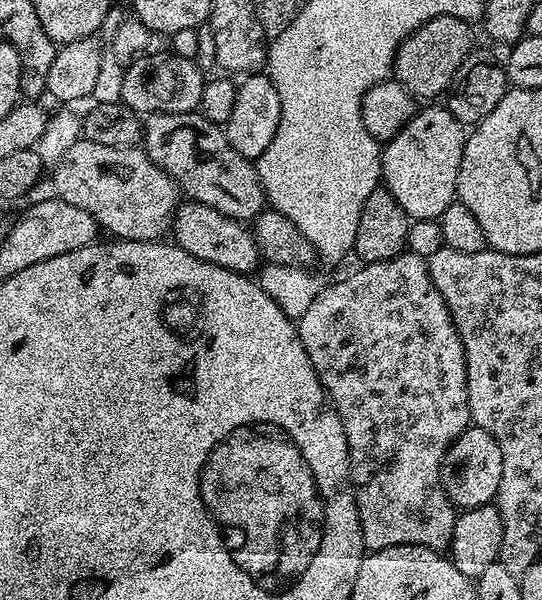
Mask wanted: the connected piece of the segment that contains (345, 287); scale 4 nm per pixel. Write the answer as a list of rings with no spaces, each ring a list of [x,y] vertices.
[[[402,252],[385,262],[367,262],[360,268],[362,270],[357,270],[354,274],[339,279],[338,282],[330,281],[323,286],[322,291],[315,296],[315,300],[308,305],[307,312],[296,319],[297,334],[301,337],[303,348],[311,360],[311,368],[315,368],[315,376],[319,376],[325,396],[336,410],[343,424],[343,432],[347,436],[349,476],[353,479],[353,488],[357,495],[357,511],[366,551],[372,552],[392,546],[426,546],[428,550],[445,552],[448,551],[459,510],[441,487],[441,461],[451,443],[471,425],[465,349],[447,304],[431,280],[426,259],[420,258],[417,254]]]

